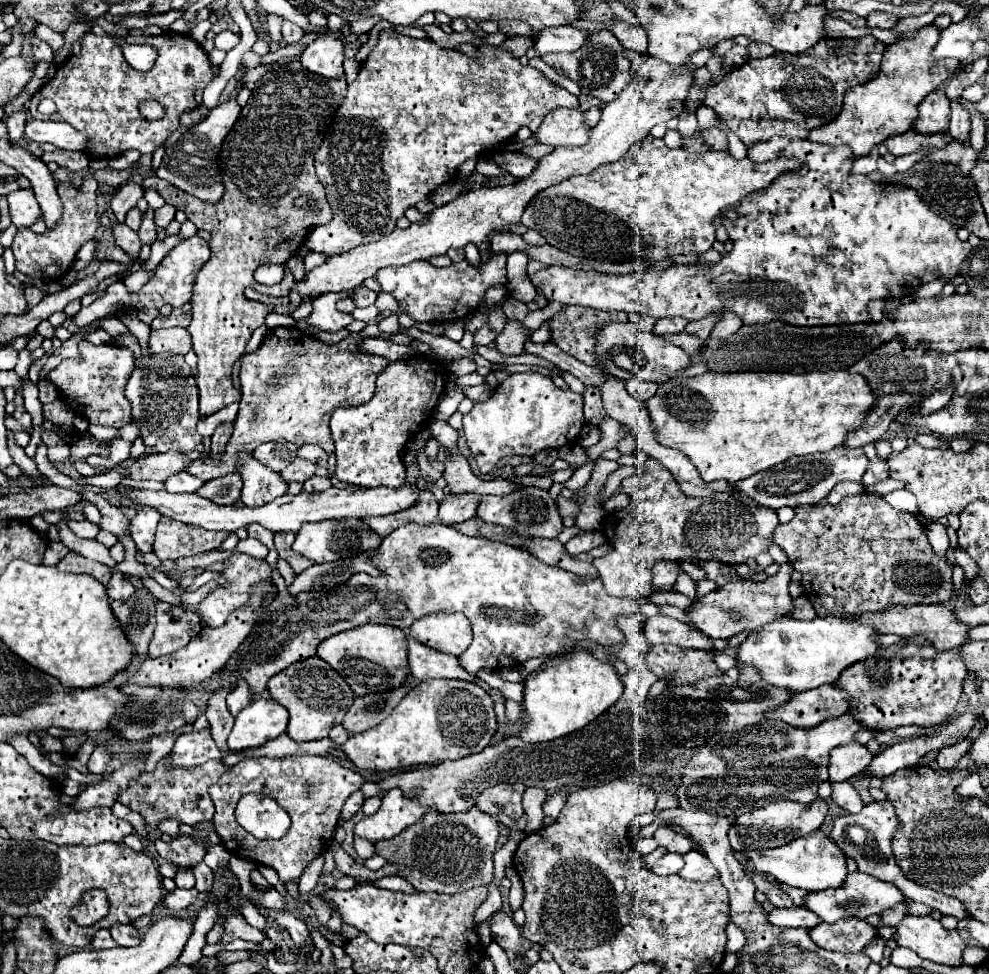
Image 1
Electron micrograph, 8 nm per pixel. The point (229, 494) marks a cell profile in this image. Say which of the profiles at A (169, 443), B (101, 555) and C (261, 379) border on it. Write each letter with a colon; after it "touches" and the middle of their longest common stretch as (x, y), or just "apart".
A: apart
B: apart
C: touches (220, 476)

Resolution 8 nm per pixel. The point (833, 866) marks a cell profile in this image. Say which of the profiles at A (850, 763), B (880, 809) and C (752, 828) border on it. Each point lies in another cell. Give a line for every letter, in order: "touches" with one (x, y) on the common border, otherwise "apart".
A: apart
B: touches (837, 846)
C: touches (780, 845)

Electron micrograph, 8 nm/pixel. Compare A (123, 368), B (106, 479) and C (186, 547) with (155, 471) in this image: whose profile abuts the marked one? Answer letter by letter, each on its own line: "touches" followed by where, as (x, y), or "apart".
A: apart
B: touches (127, 468)
C: apart

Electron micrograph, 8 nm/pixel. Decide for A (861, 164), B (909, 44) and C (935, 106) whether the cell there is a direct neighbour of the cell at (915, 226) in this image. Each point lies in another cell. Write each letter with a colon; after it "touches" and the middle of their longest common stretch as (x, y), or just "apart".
A: touches (855, 173)
B: touches (834, 145)
C: apart

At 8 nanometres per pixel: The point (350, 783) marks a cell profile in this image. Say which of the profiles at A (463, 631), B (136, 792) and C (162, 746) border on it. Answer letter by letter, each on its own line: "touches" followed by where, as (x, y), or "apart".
A: apart
B: touches (210, 796)
C: apart

